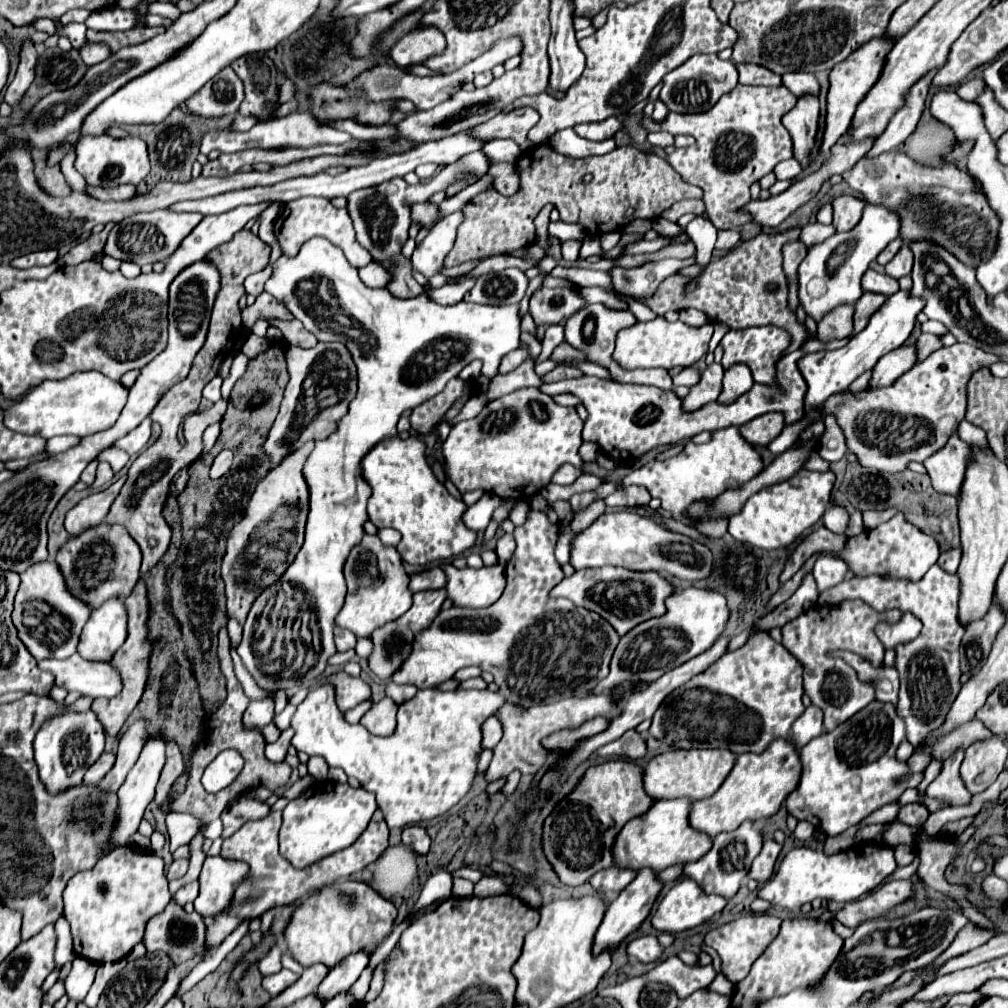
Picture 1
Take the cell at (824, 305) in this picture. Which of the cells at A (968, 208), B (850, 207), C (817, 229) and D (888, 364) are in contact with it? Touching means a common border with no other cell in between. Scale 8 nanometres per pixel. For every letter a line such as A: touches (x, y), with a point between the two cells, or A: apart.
A: touches (889, 211)
B: touches (856, 223)
C: touches (823, 240)
D: apart

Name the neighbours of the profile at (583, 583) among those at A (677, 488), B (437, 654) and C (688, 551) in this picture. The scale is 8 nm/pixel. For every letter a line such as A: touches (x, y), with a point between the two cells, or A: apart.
A: apart
B: touches (554, 585)
C: touches (627, 568)

